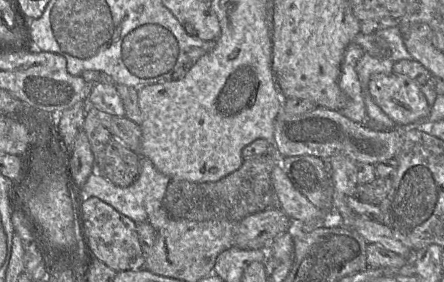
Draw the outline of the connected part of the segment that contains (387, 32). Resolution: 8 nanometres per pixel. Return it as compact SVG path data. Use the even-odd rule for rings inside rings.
M398 26L384 29L370 35L359 33L353 43L360 46L364 53L379 59L389 59L398 62L413 59L408 52Z

